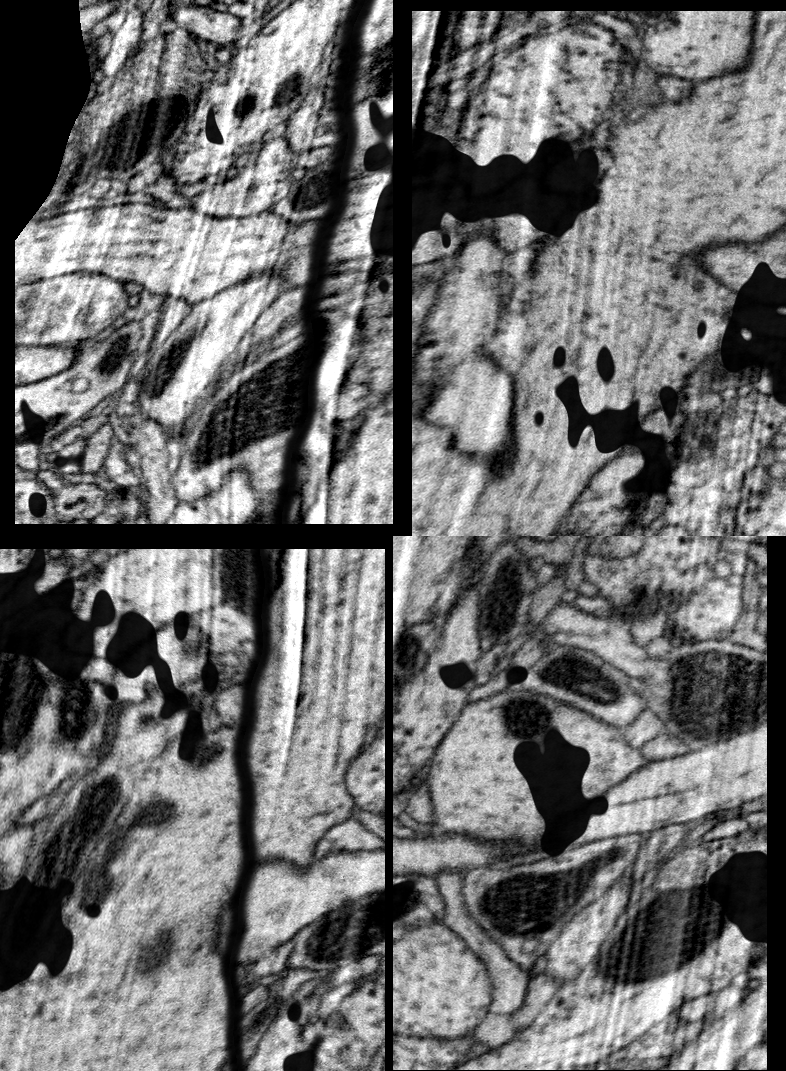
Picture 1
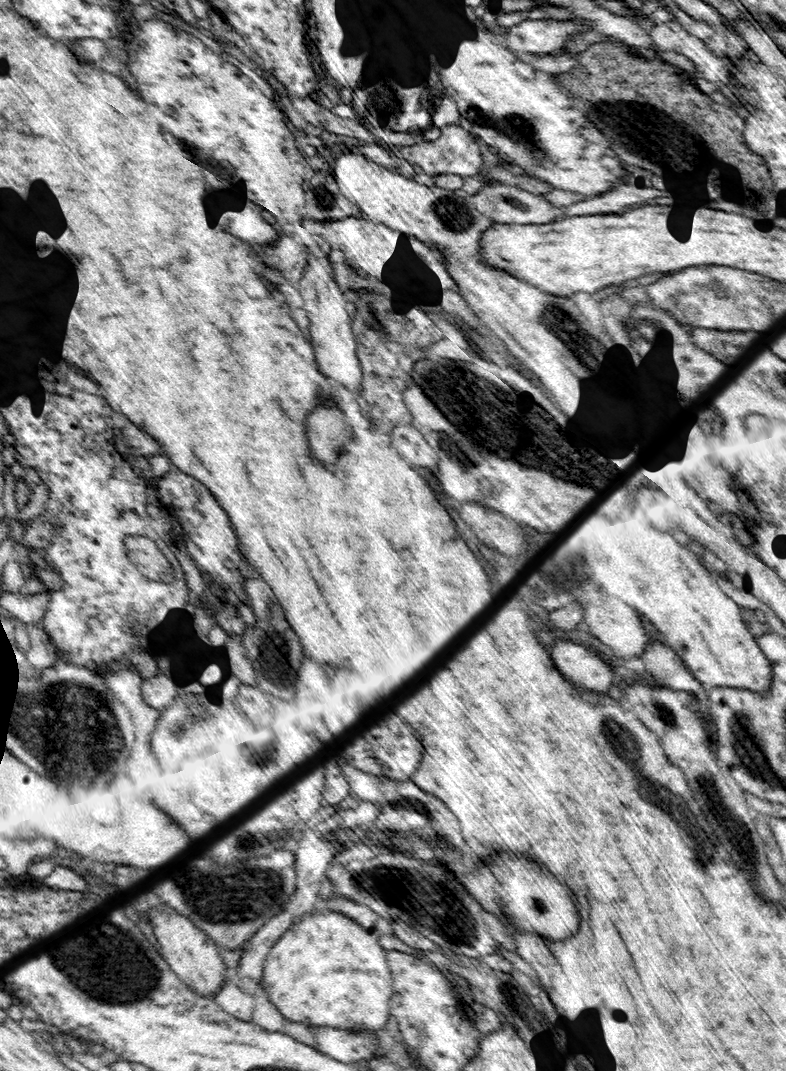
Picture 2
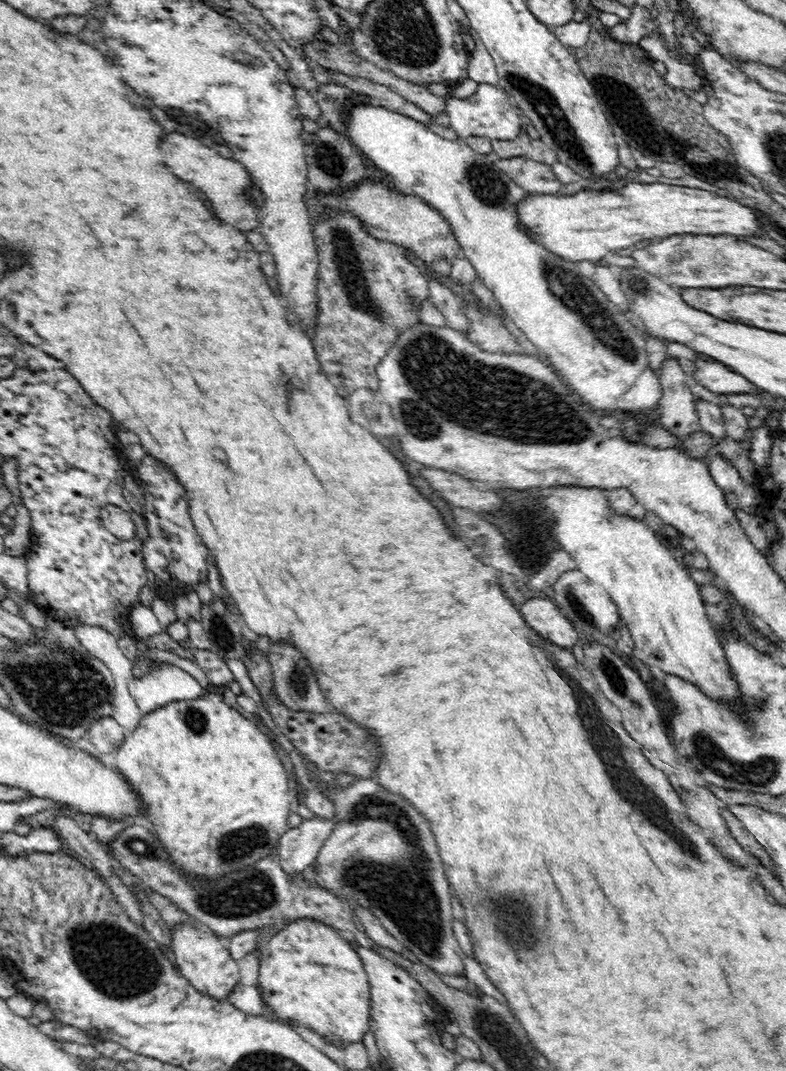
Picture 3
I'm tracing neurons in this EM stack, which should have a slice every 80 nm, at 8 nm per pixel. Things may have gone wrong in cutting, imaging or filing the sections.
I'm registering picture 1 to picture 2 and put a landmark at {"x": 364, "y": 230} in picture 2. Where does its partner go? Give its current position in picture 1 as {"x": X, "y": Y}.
{"x": 370, "y": 187}

